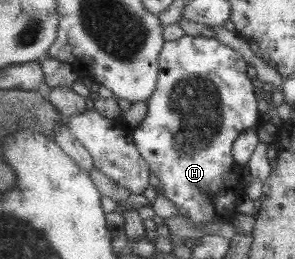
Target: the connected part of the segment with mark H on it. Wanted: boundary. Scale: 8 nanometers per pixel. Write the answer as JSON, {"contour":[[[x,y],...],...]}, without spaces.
{"contour":[[[185,35],[180,39],[167,41],[164,44],[163,50],[159,55],[160,76],[156,91],[152,97],[147,101],[148,113],[144,121],[133,131],[133,142],[139,148],[139,152],[143,158],[150,164],[151,170],[159,180],[161,189],[159,193],[166,199],[170,200],[173,205],[177,207],[177,214],[180,217],[187,217],[190,223],[195,225],[205,225],[205,223],[216,223],[219,221],[231,221],[236,215],[236,206],[241,202],[244,193],[247,190],[242,188],[244,177],[242,176],[242,166],[236,163],[233,155],[233,147],[235,141],[248,128],[254,127],[258,123],[258,99],[254,93],[254,83],[248,77],[248,63],[244,60],[244,56],[236,49],[232,49],[224,43],[220,43],[216,38],[209,38],[208,36],[191,36]]]}

